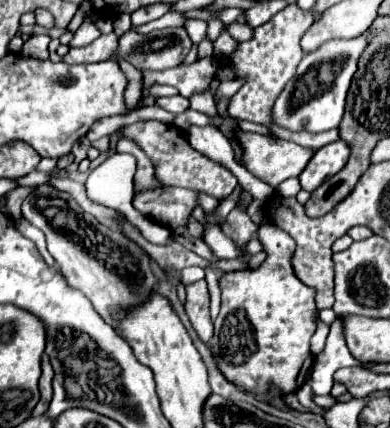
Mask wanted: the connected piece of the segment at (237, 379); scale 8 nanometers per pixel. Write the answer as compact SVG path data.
M265 224L259 228L259 234L267 234L267 238L259 236L267 260L255 270L227 272L219 278L221 314L215 320L211 348L217 368L229 382L255 394L265 394L269 384L273 384L281 394L271 404L285 410L283 396L297 392L313 366L309 340L315 332L315 290L301 284L293 272L291 258L295 242L287 232Z

